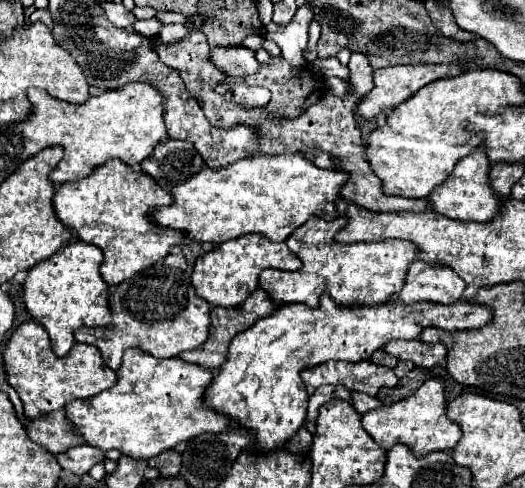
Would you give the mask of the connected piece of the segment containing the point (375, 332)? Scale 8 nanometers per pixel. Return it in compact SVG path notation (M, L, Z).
M324 294L320 300L320 308L308 308L304 304L284 304L272 316L258 320L254 326L250 326L250 330L244 330L242 334L234 336L234 342L230 342L230 356L216 370L210 386L206 388L204 400L206 400L206 406L214 408L214 412L224 414L226 418L232 420L232 424L246 428L254 436L252 452L268 454L284 446L306 420L309 396L300 377L300 372L304 368L312 368L328 360L344 360L344 362L368 360L386 342L414 340L428 326L436 326L436 328L450 330L450 332L470 330L470 328L482 328L490 320L490 316L492 316L490 308L470 304L468 300L458 300L452 306L430 304L430 302L416 302L410 306L400 306L390 300L388 304L380 304L380 306L342 308L334 304L330 296Z

